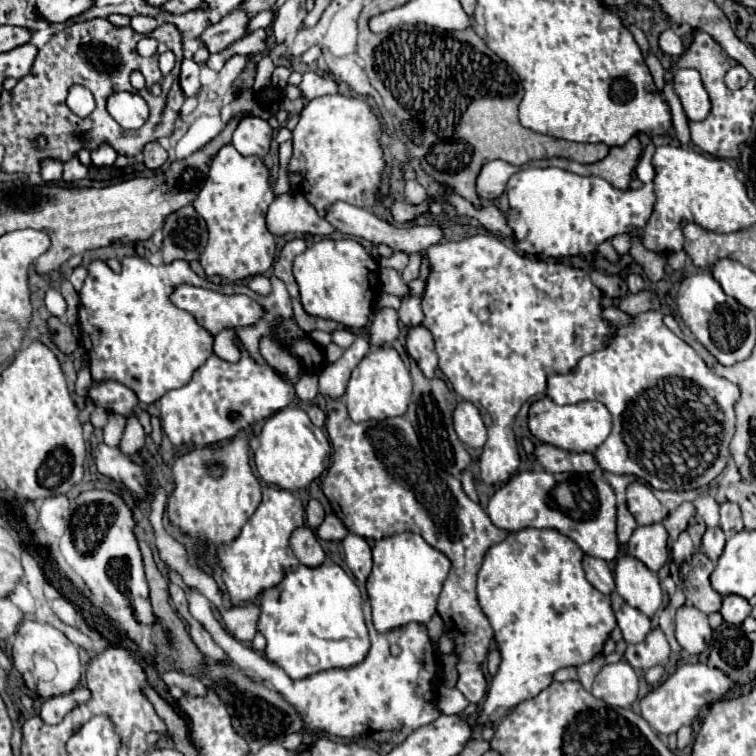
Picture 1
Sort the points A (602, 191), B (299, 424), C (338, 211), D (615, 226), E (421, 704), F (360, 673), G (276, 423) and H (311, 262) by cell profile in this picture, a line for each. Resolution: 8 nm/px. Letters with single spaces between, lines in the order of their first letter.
A D
B G
C
E F
H

